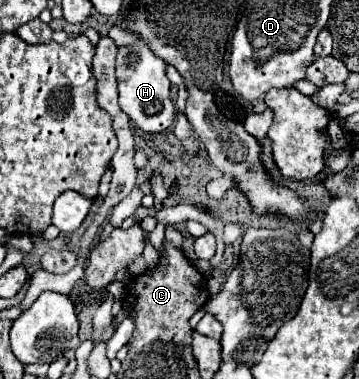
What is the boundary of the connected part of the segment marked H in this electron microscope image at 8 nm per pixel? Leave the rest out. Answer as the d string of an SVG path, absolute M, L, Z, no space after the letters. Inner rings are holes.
M133 43L119 47L117 51L117 85L119 85L119 105L129 115L129 119L145 133L163 133L175 121L175 105L169 99L169 79L165 75L165 61L153 55L153 51L143 43Z

